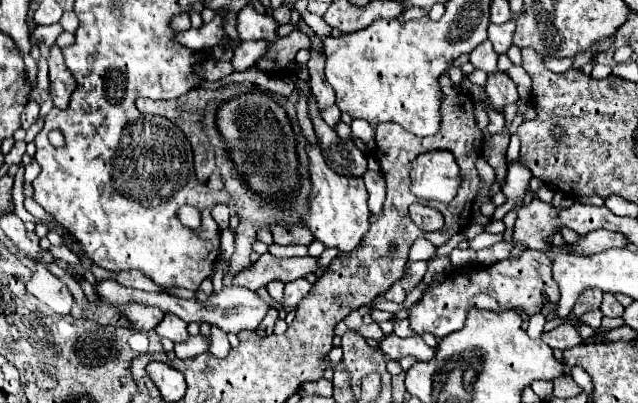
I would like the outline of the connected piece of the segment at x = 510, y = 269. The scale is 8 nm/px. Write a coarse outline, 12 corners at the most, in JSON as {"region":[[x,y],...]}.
{"region":[[542,252],[468,264],[408,308],[414,332],[444,338],[472,308],[542,310],[560,290]]}

